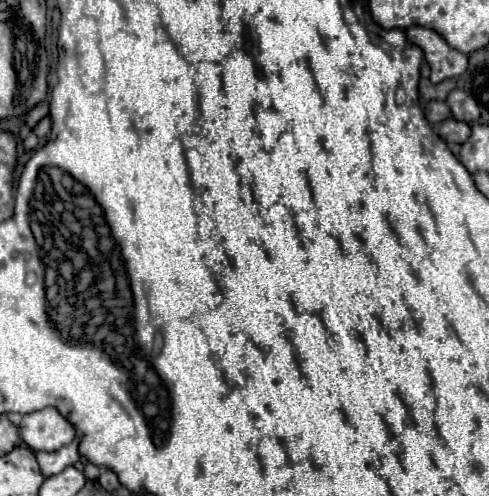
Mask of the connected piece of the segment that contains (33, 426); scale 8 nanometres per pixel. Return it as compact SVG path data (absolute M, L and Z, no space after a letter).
M42 408L22 418L22 440L34 450L54 452L64 444L72 442L76 436L76 428L56 410L56 408Z

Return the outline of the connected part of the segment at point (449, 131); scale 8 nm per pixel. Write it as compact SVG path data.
M446 118L444 122L440 122L436 126L436 132L438 136L444 140L444 142L466 142L468 136L470 136L470 126L466 122L460 122L460 120L454 120L454 118Z

